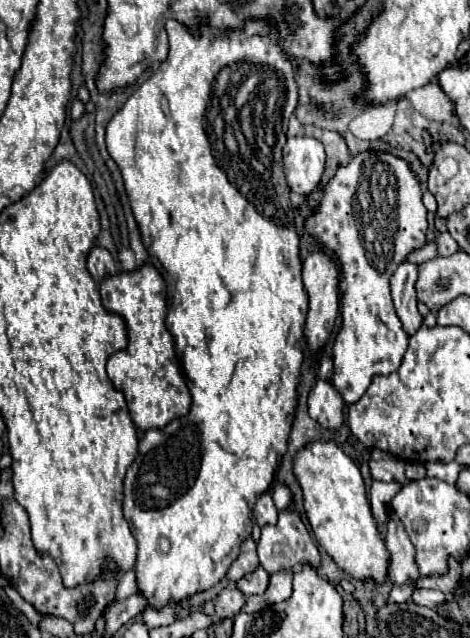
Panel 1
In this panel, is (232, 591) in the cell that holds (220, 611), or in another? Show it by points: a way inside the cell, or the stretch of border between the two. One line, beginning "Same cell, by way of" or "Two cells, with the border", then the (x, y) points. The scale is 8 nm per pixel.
Same cell, by way of (218, 609)

